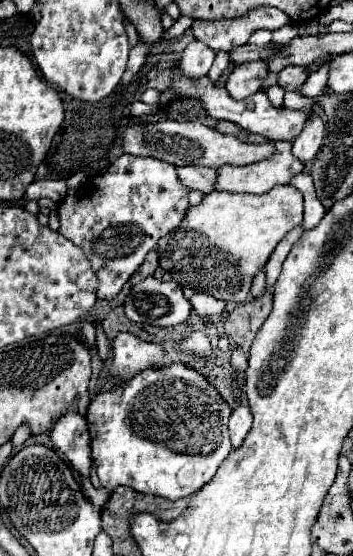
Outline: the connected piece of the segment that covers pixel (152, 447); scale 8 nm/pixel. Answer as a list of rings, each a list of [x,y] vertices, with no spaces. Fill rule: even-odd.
[[[183,363],[167,365],[161,369],[145,369],[119,389],[99,393],[87,409],[87,425],[91,433],[93,461],[97,465],[101,485],[109,493],[113,493],[115,487],[125,485],[169,501],[193,495],[207,481],[211,481],[231,451],[227,433],[229,415],[231,409],[223,397],[207,383],[203,375],[195,373]]]

